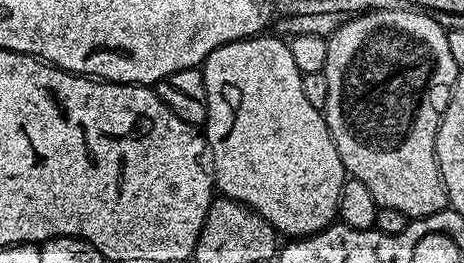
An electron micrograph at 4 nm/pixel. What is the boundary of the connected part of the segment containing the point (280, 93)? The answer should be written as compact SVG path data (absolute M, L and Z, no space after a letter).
M261 33L250 39L239 39L233 43L222 45L210 53L202 64L204 80L206 81L206 101L208 102L208 120L202 125L202 134L206 140L206 151L210 156L210 174L214 180L214 187L225 199L233 199L256 211L270 226L284 237L303 237L316 235L325 227L331 227L340 210L340 194L344 188L346 172L342 165L342 157L338 157L338 149L328 132L328 123L321 111L314 109L310 101L306 101L306 93L302 90L302 75L294 63L289 44L283 38L273 34Z

